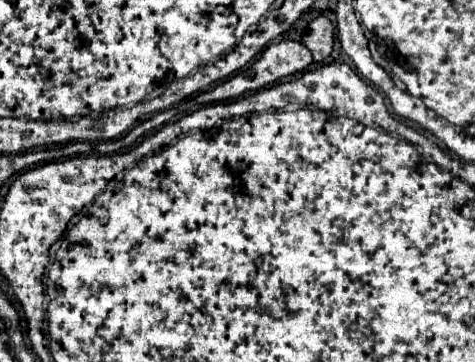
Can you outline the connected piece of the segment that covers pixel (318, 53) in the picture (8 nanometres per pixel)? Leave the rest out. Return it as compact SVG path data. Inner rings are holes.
M326 17L314 19L308 25L308 33L304 33L302 43L310 49L314 61L326 59L334 45L334 25Z

